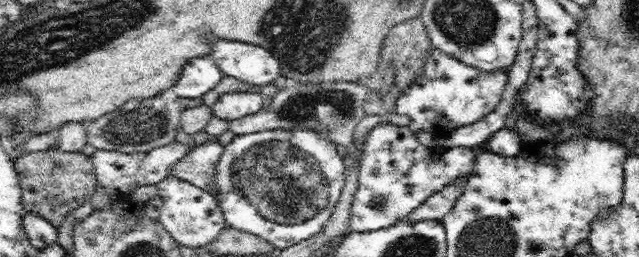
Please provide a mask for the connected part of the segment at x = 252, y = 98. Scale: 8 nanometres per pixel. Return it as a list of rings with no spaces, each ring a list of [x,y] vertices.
[[[253,91],[225,93],[220,96],[208,113],[228,121],[255,114],[262,108],[263,95]]]

